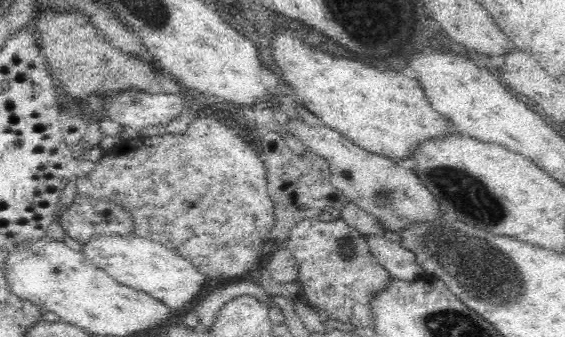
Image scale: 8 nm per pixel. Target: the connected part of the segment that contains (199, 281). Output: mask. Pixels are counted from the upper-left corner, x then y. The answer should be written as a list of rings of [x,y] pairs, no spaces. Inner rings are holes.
[[[133,235],[93,236],[80,243],[83,257],[117,283],[153,296],[173,310],[183,309],[205,289],[208,275],[201,273],[189,260],[161,243]]]

